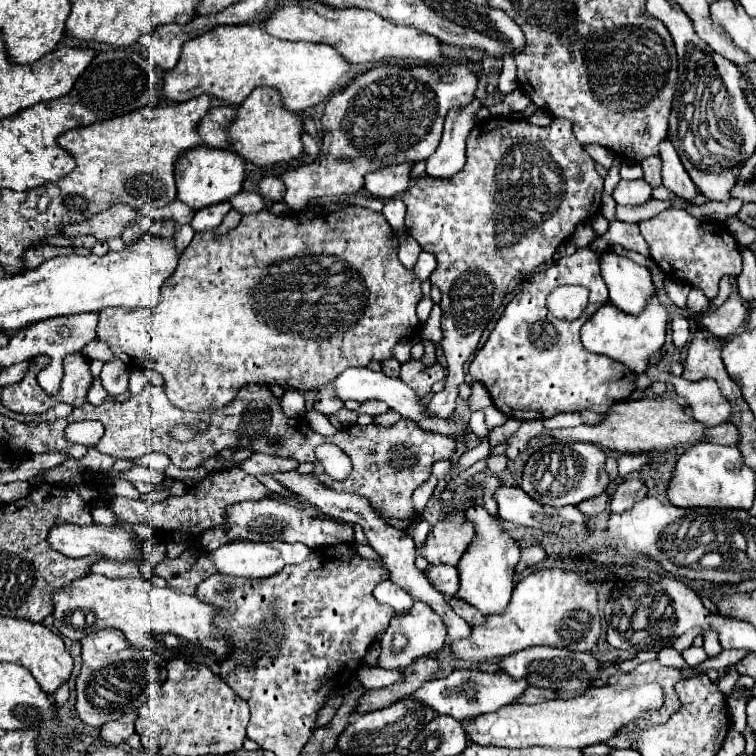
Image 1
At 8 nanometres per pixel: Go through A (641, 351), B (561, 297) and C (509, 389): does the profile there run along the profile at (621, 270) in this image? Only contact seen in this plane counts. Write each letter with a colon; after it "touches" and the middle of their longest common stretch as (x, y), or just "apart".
A: touches (631, 314)
B: apart
C: touches (603, 278)

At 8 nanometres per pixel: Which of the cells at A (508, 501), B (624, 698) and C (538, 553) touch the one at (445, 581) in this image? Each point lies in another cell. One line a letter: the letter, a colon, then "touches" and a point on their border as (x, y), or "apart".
A: apart
B: apart
C: apart

